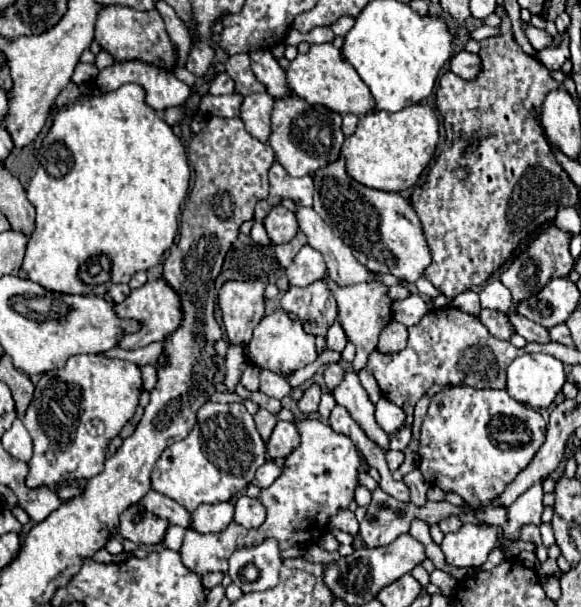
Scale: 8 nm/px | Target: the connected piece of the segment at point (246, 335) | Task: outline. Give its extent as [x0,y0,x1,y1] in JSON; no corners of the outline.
[219,282,265,344]

